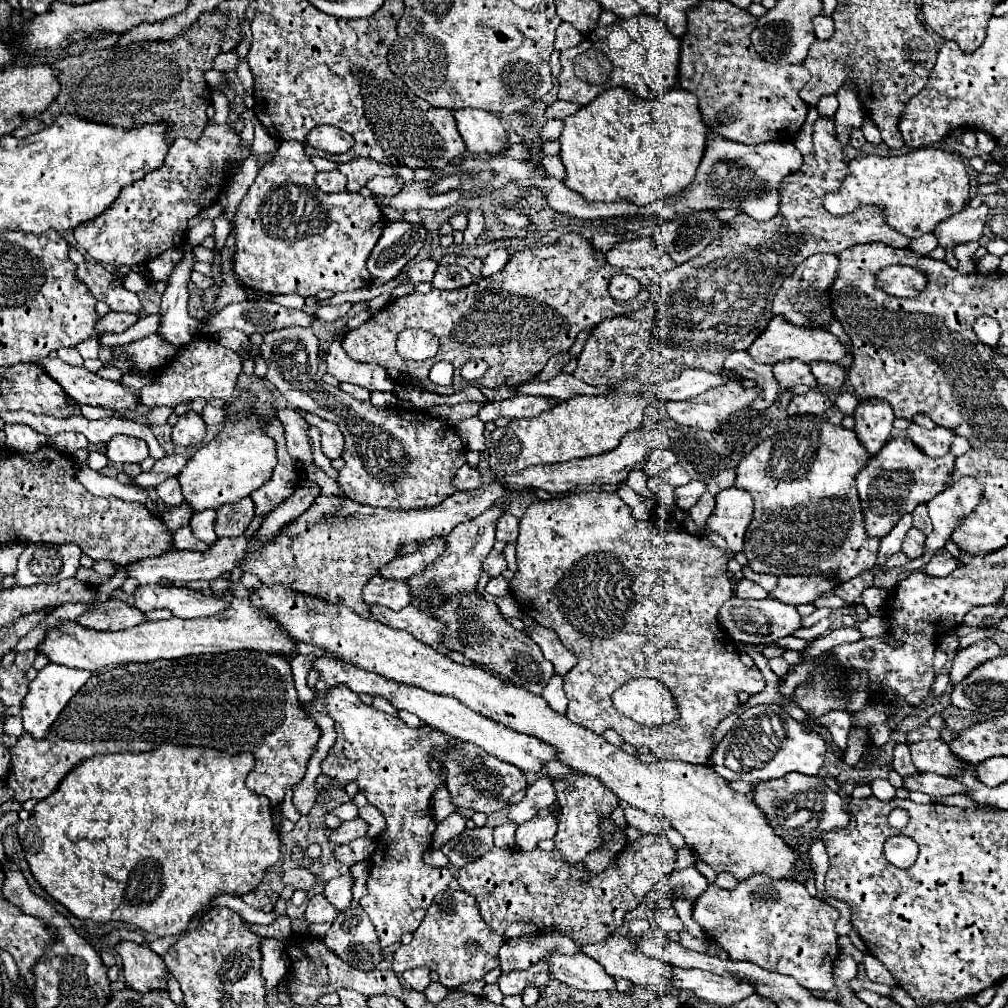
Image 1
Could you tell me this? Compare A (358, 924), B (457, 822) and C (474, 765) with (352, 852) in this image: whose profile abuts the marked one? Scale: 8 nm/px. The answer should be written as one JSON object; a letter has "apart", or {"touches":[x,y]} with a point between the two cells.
{"A":"apart","B":"apart","C":"apart"}

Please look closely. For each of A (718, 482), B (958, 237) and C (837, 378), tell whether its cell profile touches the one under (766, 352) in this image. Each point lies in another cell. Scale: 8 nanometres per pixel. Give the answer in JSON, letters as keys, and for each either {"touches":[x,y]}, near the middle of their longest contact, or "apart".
{"A":"apart","B":"apart","C":{"touches":[823,361]}}

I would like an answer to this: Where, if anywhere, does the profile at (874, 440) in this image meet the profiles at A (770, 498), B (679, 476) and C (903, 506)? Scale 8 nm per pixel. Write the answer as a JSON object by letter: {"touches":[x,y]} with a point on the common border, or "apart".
{"A":{"touches":[860,442]},"B":"apart","C":{"touches":[880,449]}}

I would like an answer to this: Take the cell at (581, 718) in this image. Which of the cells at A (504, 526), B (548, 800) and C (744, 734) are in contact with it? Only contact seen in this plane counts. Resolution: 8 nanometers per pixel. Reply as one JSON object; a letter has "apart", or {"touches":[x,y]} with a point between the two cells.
{"A":{"touches":[518,530]},"B":"apart","C":{"touches":[712,753]}}

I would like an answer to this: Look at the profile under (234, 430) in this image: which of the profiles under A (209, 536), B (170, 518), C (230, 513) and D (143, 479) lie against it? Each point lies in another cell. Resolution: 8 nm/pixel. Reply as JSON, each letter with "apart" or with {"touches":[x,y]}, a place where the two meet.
{"A":{"touches":[203,510]},"B":{"touches":[189,506]},"C":{"touches":[232,502]},"D":{"touches":[182,468]}}

